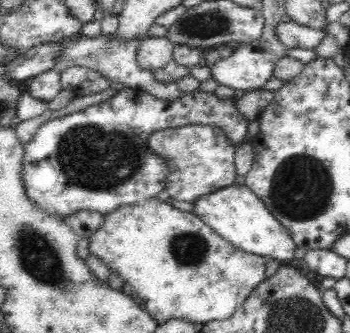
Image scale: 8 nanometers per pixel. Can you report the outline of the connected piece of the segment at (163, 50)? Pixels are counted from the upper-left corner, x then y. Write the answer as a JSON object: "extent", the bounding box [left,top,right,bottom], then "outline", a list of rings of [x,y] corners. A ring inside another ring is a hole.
{"extent":[136,37,174,72],"outline":[[[142,37],[136,48],[136,63],[142,70],[154,72],[173,60],[174,45],[166,37]]]}

